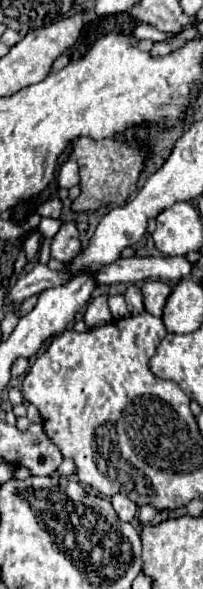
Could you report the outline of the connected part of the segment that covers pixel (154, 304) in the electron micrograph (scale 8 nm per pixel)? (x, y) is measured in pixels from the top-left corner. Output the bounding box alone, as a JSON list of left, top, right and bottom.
[141,281,171,317]

